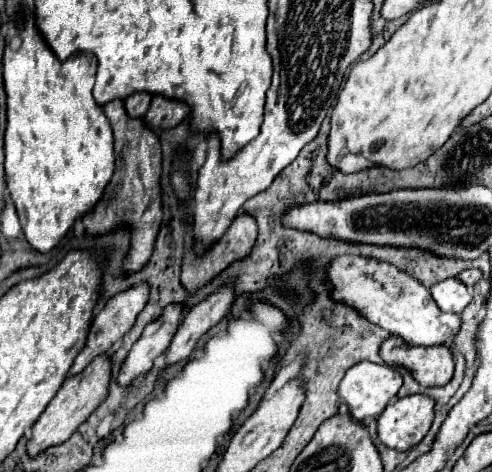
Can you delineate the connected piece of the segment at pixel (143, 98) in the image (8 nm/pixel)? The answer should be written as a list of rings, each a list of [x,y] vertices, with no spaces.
[[[138,92],[138,94],[132,94],[124,100],[124,108],[126,108],[128,116],[142,118],[150,106],[150,100],[152,100],[152,96],[148,92]]]

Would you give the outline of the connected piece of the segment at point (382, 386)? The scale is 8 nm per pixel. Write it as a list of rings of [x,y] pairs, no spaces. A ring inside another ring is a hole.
[[[358,362],[342,378],[338,396],[348,404],[354,420],[364,420],[368,416],[374,416],[374,418],[380,416],[382,410],[386,408],[388,400],[398,394],[400,386],[402,386],[402,376],[400,376],[400,372],[392,370],[390,366],[378,366],[374,362]]]

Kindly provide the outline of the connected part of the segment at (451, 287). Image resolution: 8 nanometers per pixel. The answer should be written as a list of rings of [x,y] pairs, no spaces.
[[[448,278],[430,286],[430,294],[442,312],[454,314],[460,314],[472,300],[472,294],[458,278]]]

